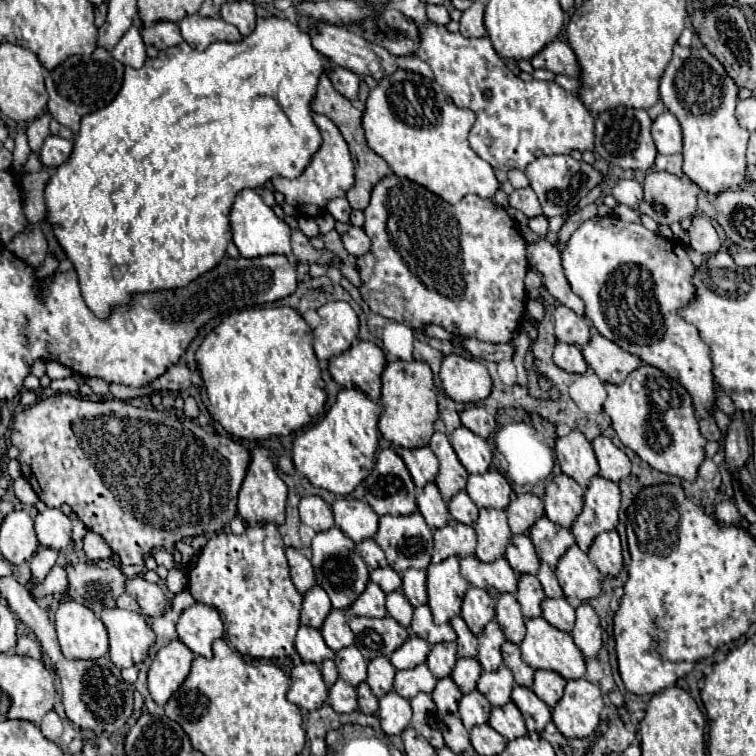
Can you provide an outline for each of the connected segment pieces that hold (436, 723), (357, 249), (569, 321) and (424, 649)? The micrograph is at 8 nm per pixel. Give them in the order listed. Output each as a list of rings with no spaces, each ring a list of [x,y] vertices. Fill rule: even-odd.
[[[419,692],[415,698],[409,700],[411,708],[413,708],[413,718],[411,718],[411,726],[417,728],[417,732],[421,732],[429,744],[433,748],[443,748],[443,736],[441,736],[441,718],[437,712],[437,706],[433,704],[431,696],[425,692]]]
[[[349,226],[349,230],[341,236],[343,238],[343,246],[349,254],[353,256],[363,256],[365,252],[369,252],[371,248],[371,240],[367,238],[367,234],[363,232],[363,228],[357,226]]]
[[[557,306],[553,312],[555,320],[555,336],[559,342],[575,344],[585,348],[591,340],[591,324],[589,318],[577,316],[571,308],[567,306]]]
[[[409,636],[403,646],[399,646],[393,654],[391,654],[391,664],[397,670],[405,670],[405,668],[415,668],[417,664],[425,662],[425,656],[429,654],[429,642],[421,640],[419,636]]]

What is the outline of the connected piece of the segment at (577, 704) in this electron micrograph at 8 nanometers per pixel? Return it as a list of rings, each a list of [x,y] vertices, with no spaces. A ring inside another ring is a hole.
[[[585,678],[567,680],[563,698],[551,710],[553,724],[565,738],[583,738],[599,726],[601,708],[599,686]]]

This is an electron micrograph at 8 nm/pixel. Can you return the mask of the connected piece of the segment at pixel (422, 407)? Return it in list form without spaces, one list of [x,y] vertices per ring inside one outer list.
[[[387,360],[385,370],[381,374],[381,406],[383,414],[379,416],[379,430],[385,440],[393,442],[401,448],[421,448],[429,444],[429,436],[433,434],[433,422],[437,420],[437,396],[435,396],[435,384],[433,374],[427,362],[421,360]]]

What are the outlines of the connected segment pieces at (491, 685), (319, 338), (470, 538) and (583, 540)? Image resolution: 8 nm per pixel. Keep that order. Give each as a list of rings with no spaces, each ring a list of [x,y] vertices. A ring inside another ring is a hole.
[[[501,666],[495,672],[483,672],[479,682],[477,682],[477,690],[493,704],[493,706],[501,706],[507,704],[511,700],[511,688],[515,686],[513,680],[513,672],[507,666]]]
[[[327,302],[317,312],[321,324],[313,330],[313,348],[319,360],[329,360],[351,346],[359,332],[359,320],[347,302]]]
[[[449,520],[445,528],[435,530],[433,534],[434,548],[431,556],[432,563],[439,563],[449,556],[471,556],[475,552],[475,532],[473,526],[461,524],[457,520]]]
[[[593,476],[589,486],[585,488],[585,494],[583,494],[583,510],[581,514],[575,518],[575,522],[571,524],[571,534],[575,536],[575,544],[587,552],[589,544],[593,542],[593,538],[601,532],[607,532],[607,530],[615,530],[619,518],[619,506],[621,506],[621,492],[619,492],[619,486],[611,480],[605,480],[601,476]]]

